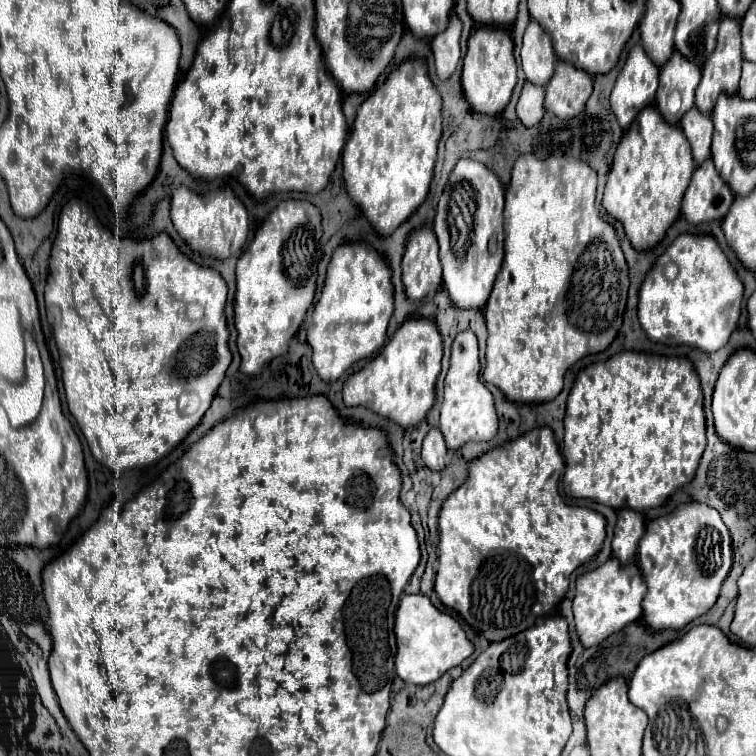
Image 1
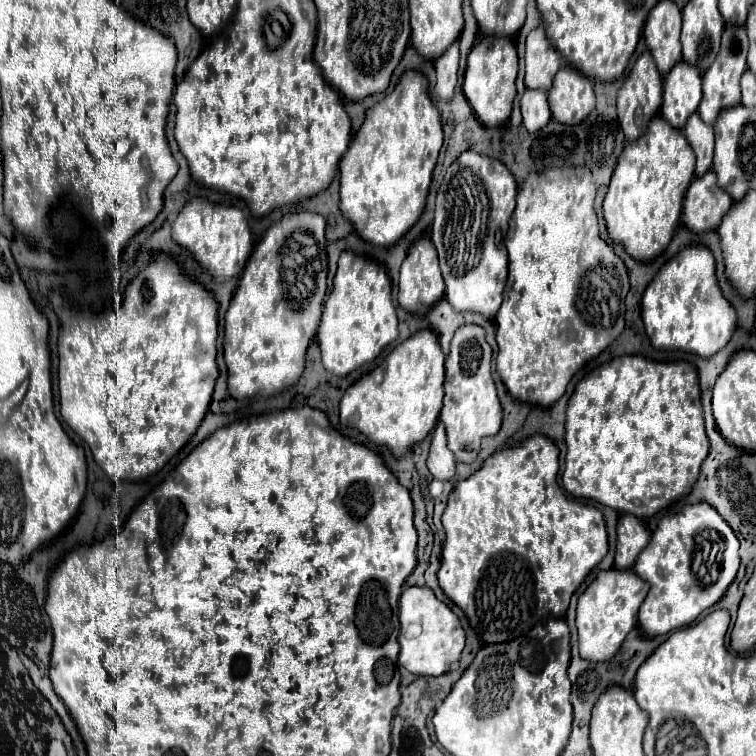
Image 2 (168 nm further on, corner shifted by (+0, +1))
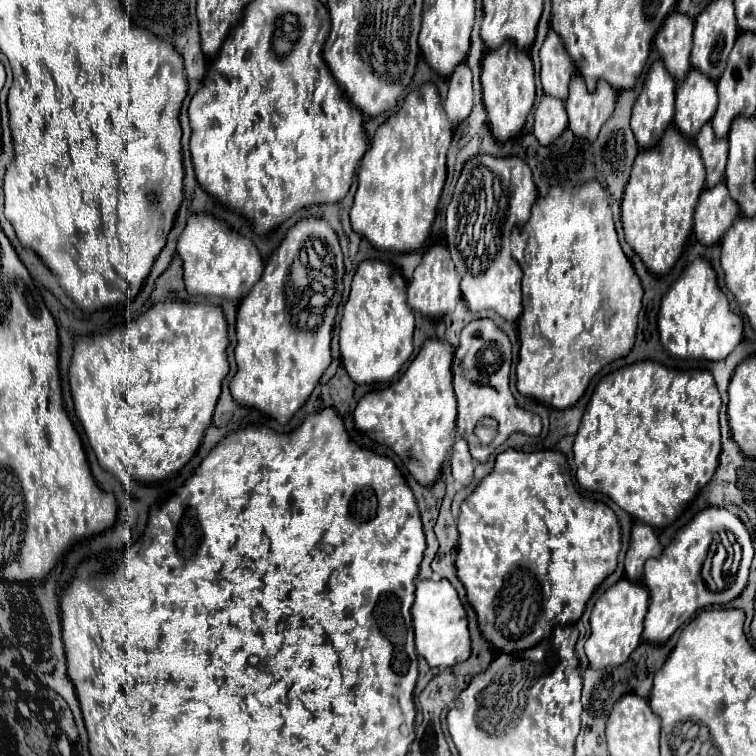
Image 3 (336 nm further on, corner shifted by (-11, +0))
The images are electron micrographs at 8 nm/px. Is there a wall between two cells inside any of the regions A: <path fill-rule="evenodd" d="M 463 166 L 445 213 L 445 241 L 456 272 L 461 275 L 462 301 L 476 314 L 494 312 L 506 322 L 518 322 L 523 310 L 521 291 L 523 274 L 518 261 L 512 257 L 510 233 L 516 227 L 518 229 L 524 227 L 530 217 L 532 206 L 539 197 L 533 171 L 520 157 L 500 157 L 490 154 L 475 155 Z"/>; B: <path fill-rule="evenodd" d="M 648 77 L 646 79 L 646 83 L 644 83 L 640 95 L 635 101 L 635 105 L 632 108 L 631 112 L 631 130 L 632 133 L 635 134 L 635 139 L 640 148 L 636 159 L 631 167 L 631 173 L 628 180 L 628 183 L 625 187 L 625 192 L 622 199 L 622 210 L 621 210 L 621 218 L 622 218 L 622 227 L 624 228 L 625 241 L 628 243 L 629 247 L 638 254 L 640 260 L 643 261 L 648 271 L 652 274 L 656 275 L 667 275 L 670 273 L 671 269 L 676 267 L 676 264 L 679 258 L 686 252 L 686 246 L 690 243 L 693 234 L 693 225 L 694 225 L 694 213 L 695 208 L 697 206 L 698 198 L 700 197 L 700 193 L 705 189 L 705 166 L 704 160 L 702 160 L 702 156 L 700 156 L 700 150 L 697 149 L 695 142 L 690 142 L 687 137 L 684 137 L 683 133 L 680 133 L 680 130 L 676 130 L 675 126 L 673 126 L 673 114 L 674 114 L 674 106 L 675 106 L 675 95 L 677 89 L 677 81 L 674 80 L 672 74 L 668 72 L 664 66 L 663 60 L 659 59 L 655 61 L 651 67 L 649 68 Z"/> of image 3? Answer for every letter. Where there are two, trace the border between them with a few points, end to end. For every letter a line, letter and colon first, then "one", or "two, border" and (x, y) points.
A: one
B: two, border (671, 125), (663, 132), (657, 143), (649, 148), (640, 149)

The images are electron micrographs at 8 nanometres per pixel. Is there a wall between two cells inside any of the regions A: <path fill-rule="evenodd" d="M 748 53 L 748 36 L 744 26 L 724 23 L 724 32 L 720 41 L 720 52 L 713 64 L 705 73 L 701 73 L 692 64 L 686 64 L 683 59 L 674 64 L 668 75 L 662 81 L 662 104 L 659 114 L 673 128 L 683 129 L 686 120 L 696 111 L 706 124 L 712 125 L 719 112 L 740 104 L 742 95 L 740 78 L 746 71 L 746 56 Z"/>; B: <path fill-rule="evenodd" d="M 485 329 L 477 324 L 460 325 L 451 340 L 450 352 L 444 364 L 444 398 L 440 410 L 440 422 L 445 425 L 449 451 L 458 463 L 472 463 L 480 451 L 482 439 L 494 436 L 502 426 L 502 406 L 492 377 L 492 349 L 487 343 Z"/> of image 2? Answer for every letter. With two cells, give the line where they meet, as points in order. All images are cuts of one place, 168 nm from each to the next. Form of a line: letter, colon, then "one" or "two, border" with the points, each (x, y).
A: two, border (702, 73), (701, 99), (697, 110)
B: one

